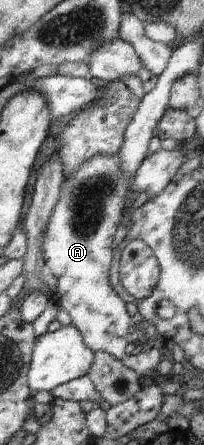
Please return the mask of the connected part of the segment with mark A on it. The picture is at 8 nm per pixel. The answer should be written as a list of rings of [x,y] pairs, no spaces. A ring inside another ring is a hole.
[[[118,154],[92,157],[71,177],[67,179],[63,177],[61,191],[59,192],[59,203],[50,219],[43,240],[43,251],[51,274],[58,280],[57,294],[59,294],[59,301],[57,304],[71,317],[70,325],[78,330],[85,345],[89,346],[93,352],[107,352],[126,368],[133,370],[139,377],[145,377],[156,371],[156,367],[161,360],[162,349],[157,350],[157,348],[148,345],[140,350],[139,354],[128,352],[127,330],[136,319],[127,314],[126,303],[117,296],[108,282],[113,250],[111,244],[113,244],[113,237],[120,223],[120,217],[127,206],[125,198],[129,194],[129,183],[129,180],[122,174]]]

